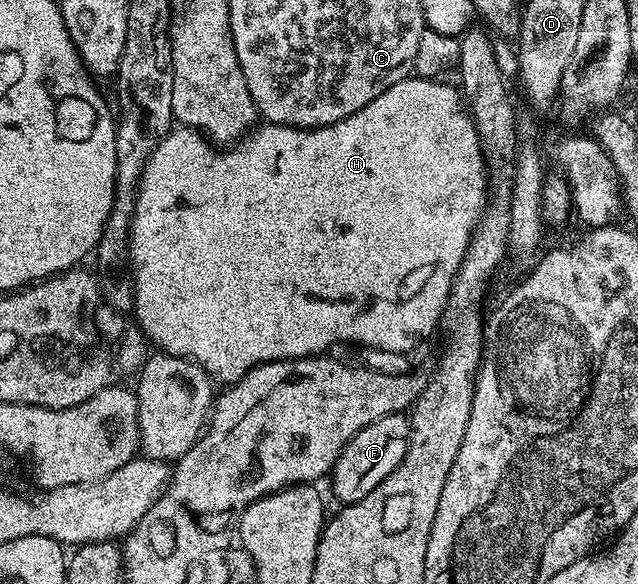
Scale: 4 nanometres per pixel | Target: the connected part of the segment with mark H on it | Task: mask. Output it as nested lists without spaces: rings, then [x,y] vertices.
[[[410,75],[387,87],[383,95],[371,99],[367,107],[355,111],[348,121],[318,129],[261,123],[228,151],[214,147],[196,129],[170,129],[147,159],[147,167],[137,188],[133,231],[129,238],[133,312],[135,320],[141,324],[138,325],[140,332],[152,344],[154,341],[160,352],[194,361],[214,382],[222,381],[225,387],[243,380],[256,365],[315,357],[340,341],[354,341],[357,345],[382,349],[385,353],[405,353],[415,348],[433,328],[437,329],[442,324],[442,313],[453,280],[480,223],[490,192],[487,162],[481,154],[482,138],[477,135],[462,94],[454,86],[453,90],[441,83],[437,79]]]

